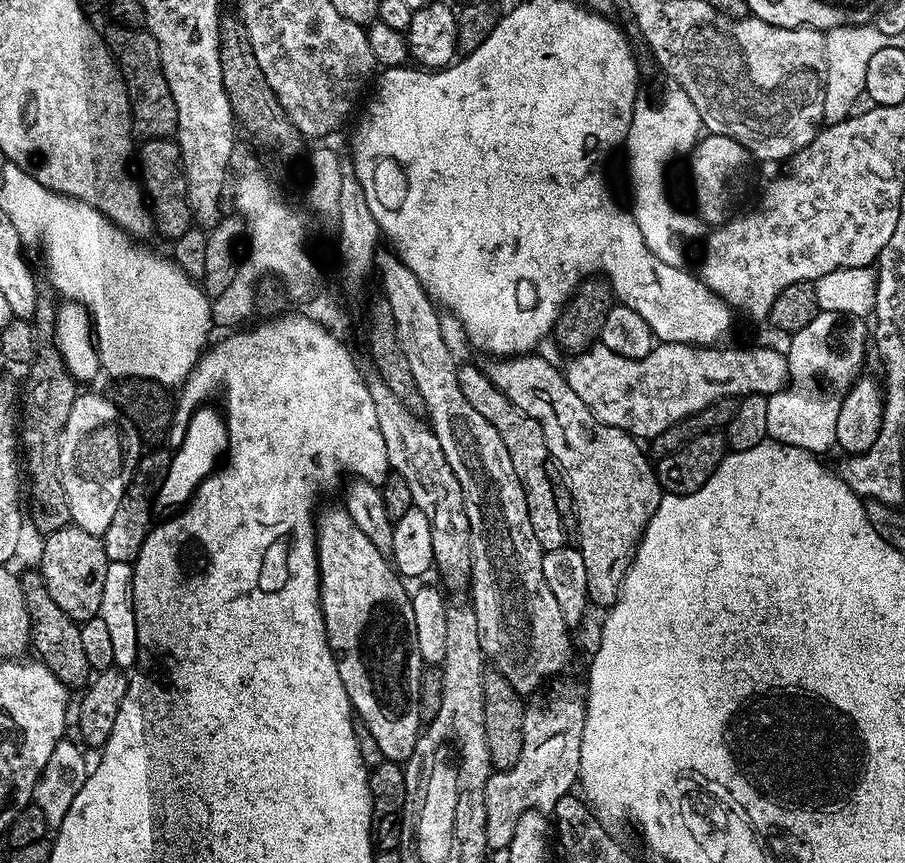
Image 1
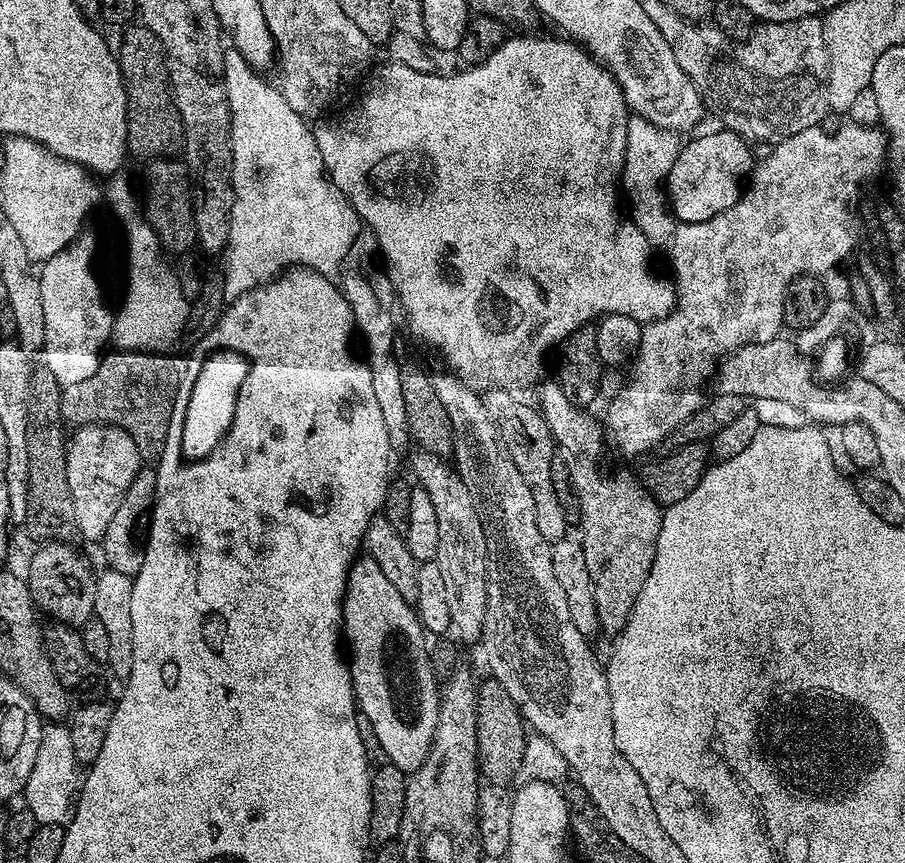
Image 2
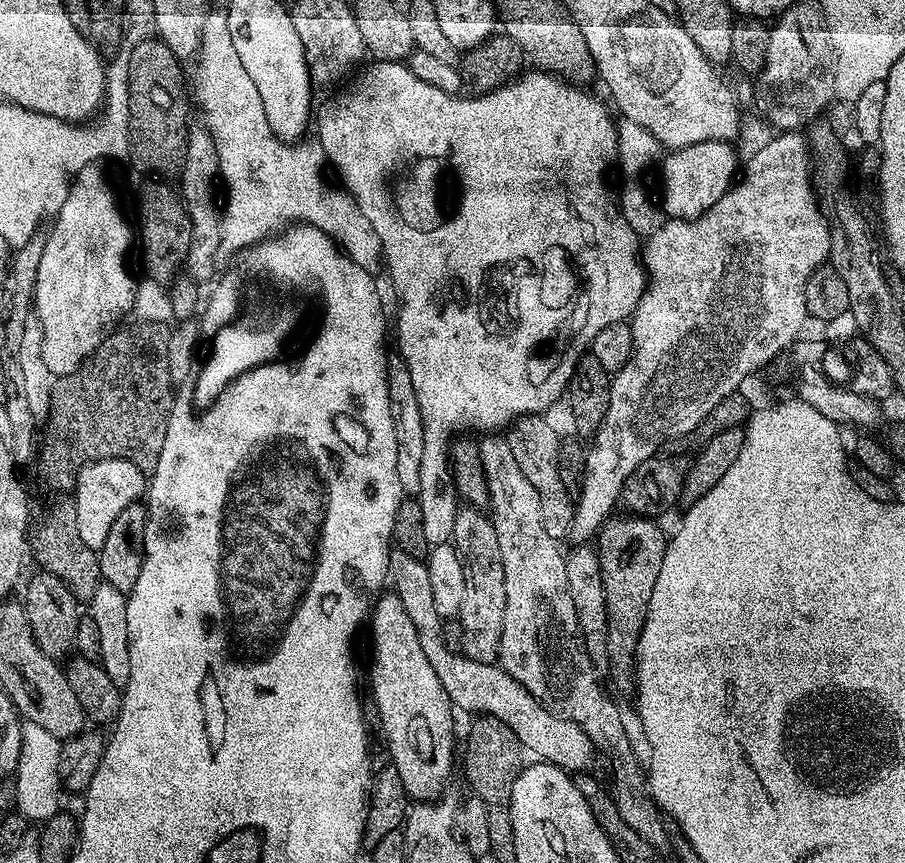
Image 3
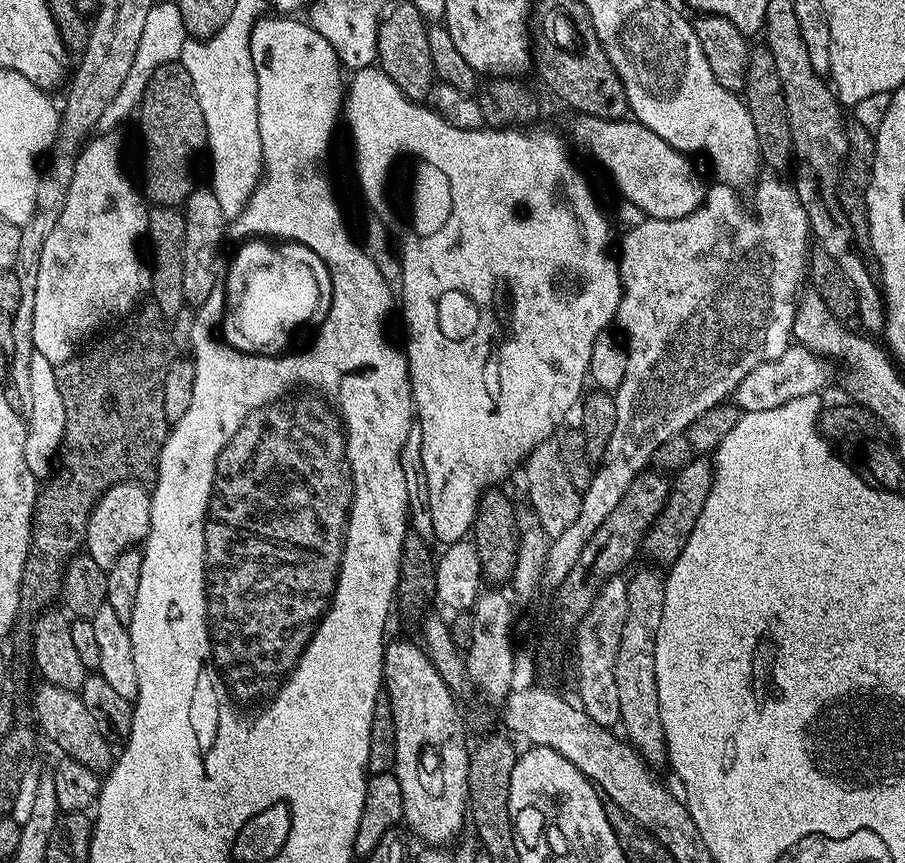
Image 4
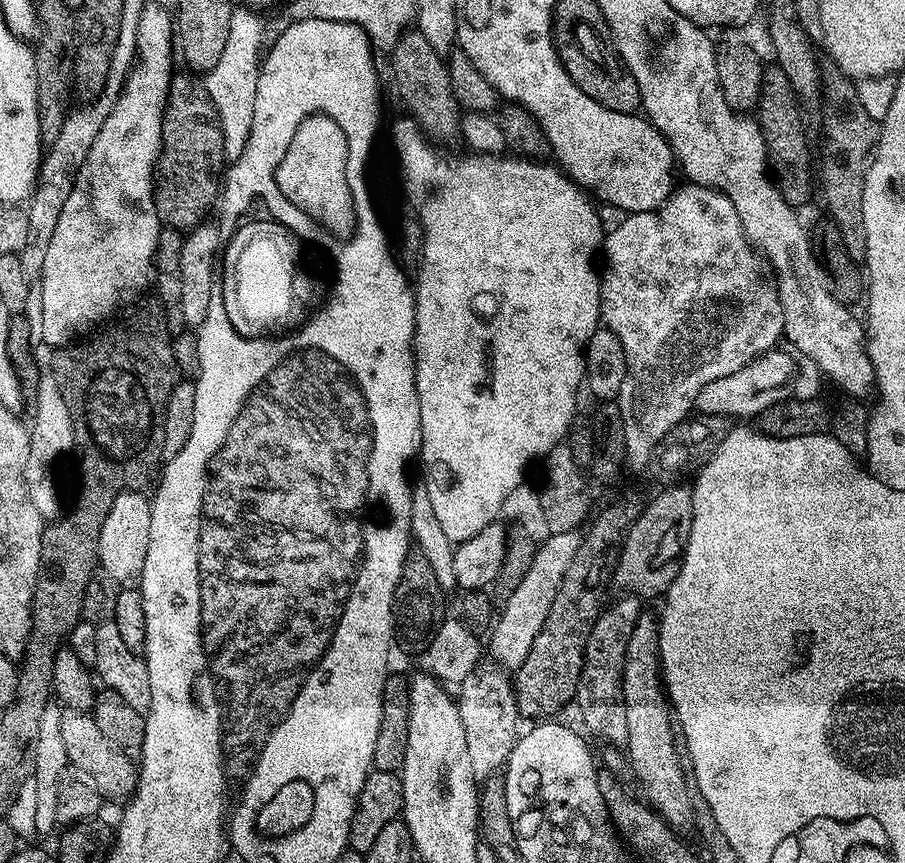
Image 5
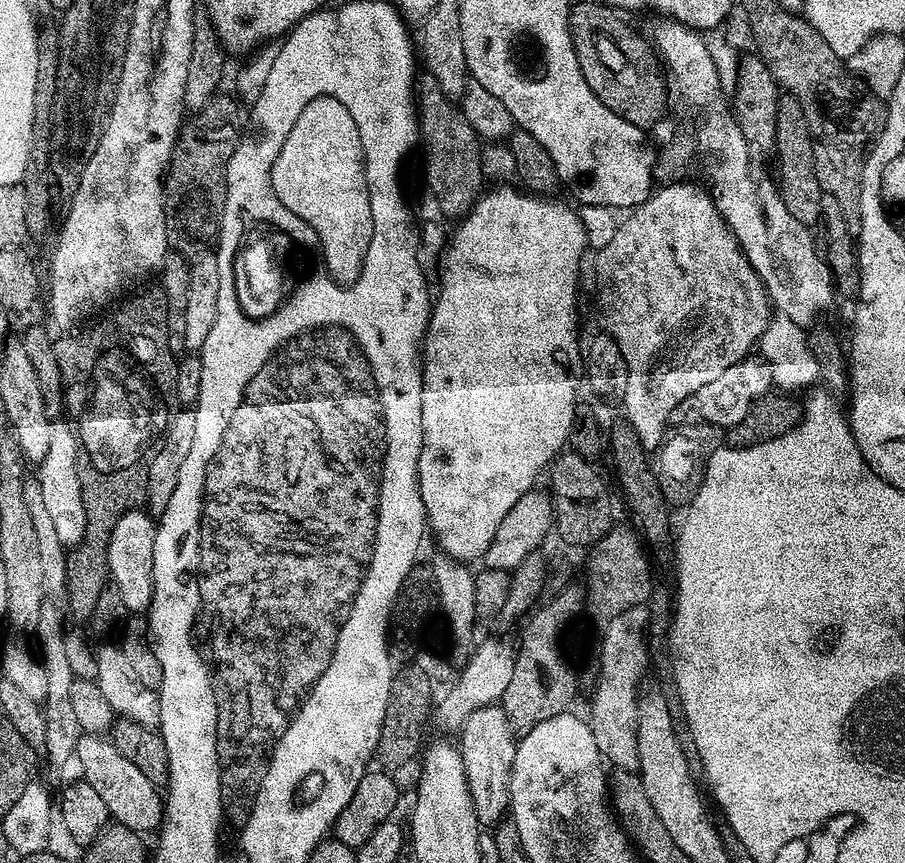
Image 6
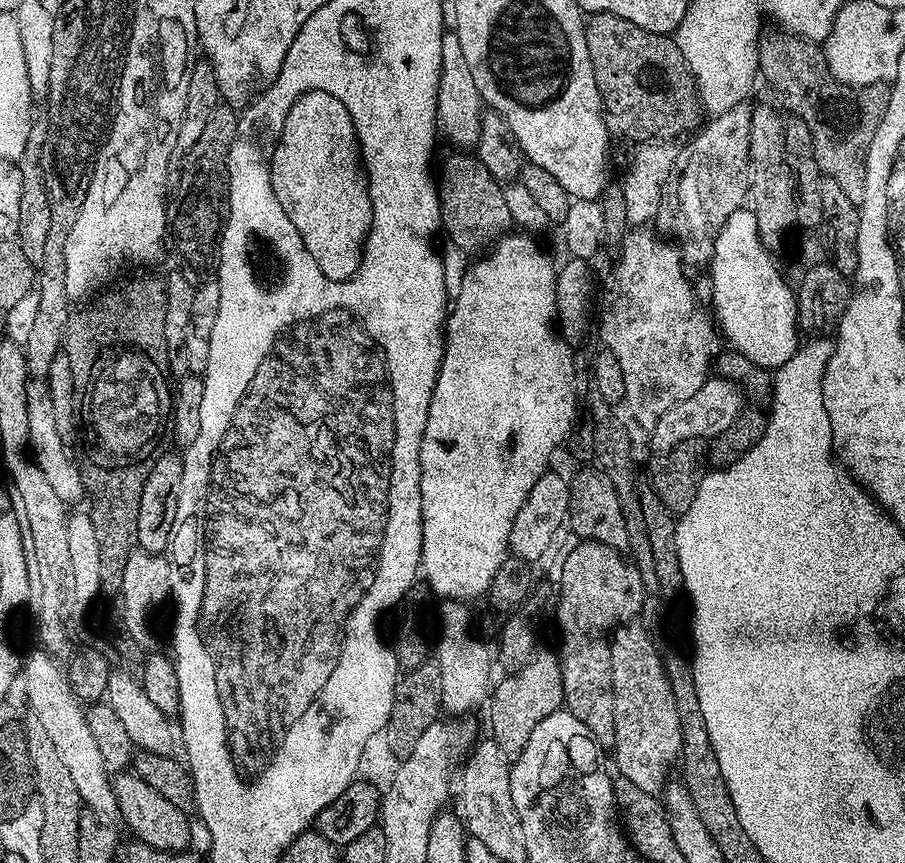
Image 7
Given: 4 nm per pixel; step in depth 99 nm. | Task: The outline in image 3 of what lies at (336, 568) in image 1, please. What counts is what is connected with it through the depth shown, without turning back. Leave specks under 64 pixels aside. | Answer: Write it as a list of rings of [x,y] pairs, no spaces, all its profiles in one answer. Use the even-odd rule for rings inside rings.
[[[384,594],[377,599],[370,613],[370,628],[371,624],[370,698],[378,706],[391,767],[398,770],[402,786],[406,786],[413,801],[431,802],[445,791],[444,783],[452,772],[452,755],[458,752],[458,744],[456,748],[456,740],[452,737],[454,706],[426,659],[414,622],[410,622],[395,594]]]

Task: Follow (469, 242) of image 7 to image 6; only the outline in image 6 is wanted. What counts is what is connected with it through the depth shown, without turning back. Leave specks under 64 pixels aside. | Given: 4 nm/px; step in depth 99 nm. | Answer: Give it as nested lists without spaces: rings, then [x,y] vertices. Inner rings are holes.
[[[424,74],[419,77],[416,107],[418,148],[424,151],[424,180],[440,207],[439,215],[462,218],[476,203],[486,184],[480,161],[482,141],[470,126],[459,103],[441,90],[433,76]]]

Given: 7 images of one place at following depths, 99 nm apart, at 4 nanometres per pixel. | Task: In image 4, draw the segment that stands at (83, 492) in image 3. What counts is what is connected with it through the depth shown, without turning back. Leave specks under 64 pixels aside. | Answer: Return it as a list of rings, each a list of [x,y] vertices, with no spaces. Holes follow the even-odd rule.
[[[129,482],[107,488],[88,515],[88,529],[84,535],[86,555],[94,558],[94,562],[105,569],[114,566],[114,562],[127,548],[137,547],[148,537],[151,509],[152,498],[143,483]]]

